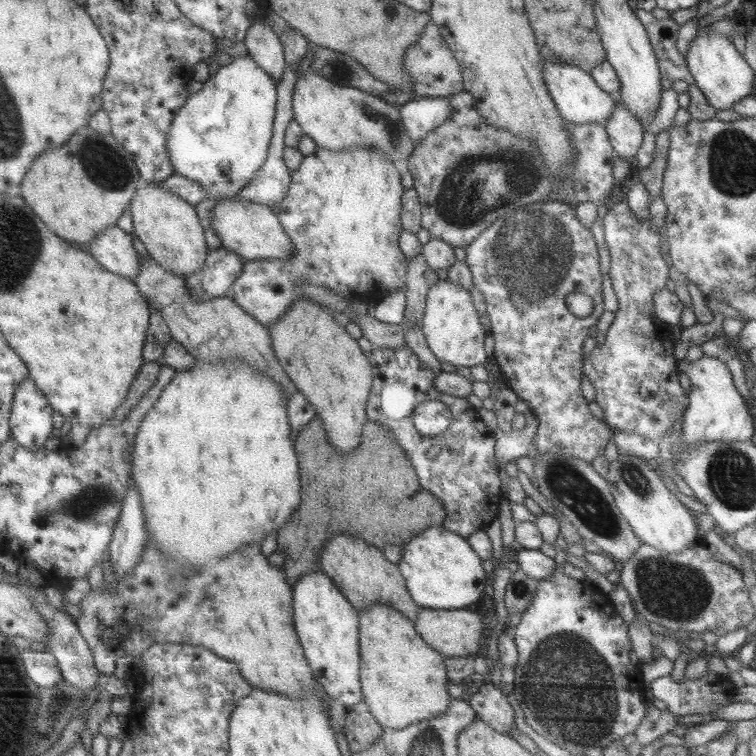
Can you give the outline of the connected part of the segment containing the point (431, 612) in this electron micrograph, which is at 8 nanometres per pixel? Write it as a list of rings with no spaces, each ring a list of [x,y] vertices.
[[[419,607],[413,625],[414,630],[425,643],[448,658],[464,657],[469,654],[477,655],[479,644],[481,644],[481,634],[483,634],[483,629],[487,627],[486,623],[487,618],[466,608],[437,610]]]

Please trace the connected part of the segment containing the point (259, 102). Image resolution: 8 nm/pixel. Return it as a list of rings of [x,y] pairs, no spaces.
[[[248,54],[236,56],[229,64],[219,67],[217,72],[215,72],[215,75],[209,76],[208,80],[203,82],[199,92],[188,94],[185,104],[175,112],[172,124],[167,128],[166,150],[168,153],[167,157],[169,157],[169,163],[171,163],[171,167],[173,167],[173,174],[181,175],[191,181],[199,182],[201,187],[203,187],[203,191],[205,191],[205,195],[207,195],[207,198],[209,199],[224,201],[225,199],[233,198],[233,195],[237,194],[237,192],[253,178],[255,171],[261,167],[261,164],[263,164],[263,161],[266,159],[266,153],[272,135],[275,103],[276,83],[271,79],[271,76],[268,76],[259,69],[257,64],[254,64],[253,59]]]

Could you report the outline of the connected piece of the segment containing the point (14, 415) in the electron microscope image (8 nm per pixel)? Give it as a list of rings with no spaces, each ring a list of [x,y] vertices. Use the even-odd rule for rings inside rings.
[[[25,376],[25,380],[19,380],[13,390],[8,420],[10,436],[27,450],[42,449],[45,441],[52,436],[53,411],[31,378]]]

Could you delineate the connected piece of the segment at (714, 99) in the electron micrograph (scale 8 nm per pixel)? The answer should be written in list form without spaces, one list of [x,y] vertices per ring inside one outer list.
[[[706,28],[697,29],[697,34],[685,54],[688,72],[694,79],[695,86],[705,96],[707,103],[718,110],[729,110],[733,103],[754,91],[754,72],[745,63],[743,56],[735,50],[730,39],[724,34],[708,32]]]

